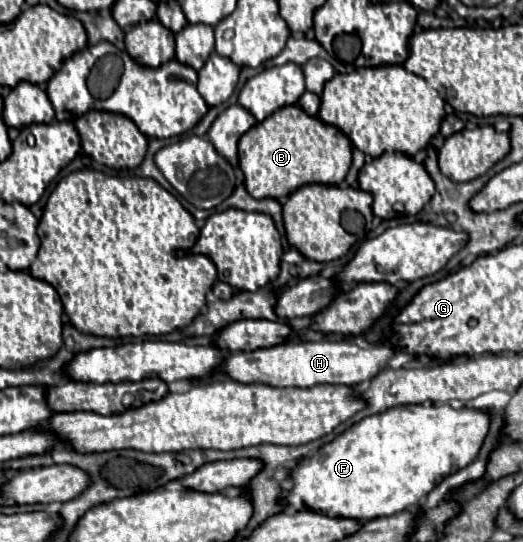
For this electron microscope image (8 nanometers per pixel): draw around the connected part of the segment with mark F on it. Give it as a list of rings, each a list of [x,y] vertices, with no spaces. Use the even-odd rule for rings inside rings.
[[[409,404],[397,406],[381,414],[373,414],[353,424],[349,430],[339,434],[333,442],[325,444],[309,462],[297,464],[291,470],[295,486],[285,494],[283,502],[289,506],[309,506],[315,512],[329,516],[345,516],[355,520],[373,520],[379,516],[393,516],[409,506],[421,504],[423,498],[447,476],[455,474],[457,468],[467,468],[487,438],[491,426],[491,414],[477,408],[451,408],[449,404]]]

